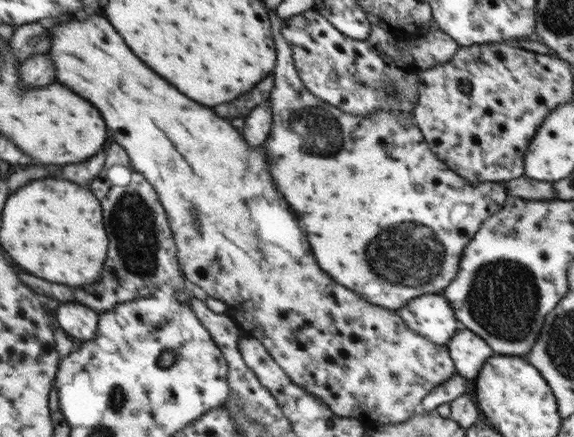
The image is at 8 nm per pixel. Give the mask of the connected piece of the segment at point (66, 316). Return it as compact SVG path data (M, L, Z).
M85 304L60 305L56 311L60 328L81 342L97 338L100 313Z

